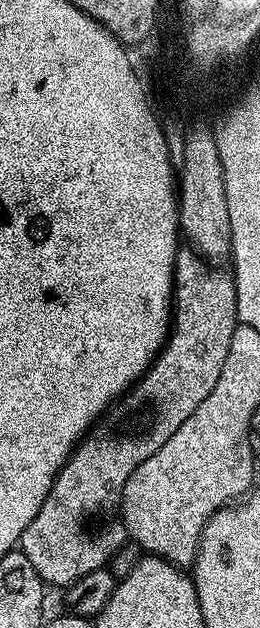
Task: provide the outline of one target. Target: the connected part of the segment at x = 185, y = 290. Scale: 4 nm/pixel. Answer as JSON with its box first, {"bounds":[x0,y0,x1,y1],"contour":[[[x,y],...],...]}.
{"bounds":[19,263,238,590],"contour":[[[177,263],[172,322],[160,353],[139,381],[105,411],[73,448],[42,506],[20,536],[19,551],[30,558],[30,566],[34,566],[45,585],[57,584],[60,590],[67,589],[78,578],[109,563],[126,539],[120,519],[124,481],[198,410],[202,398],[214,390],[214,382],[222,374],[222,362],[230,354],[230,338],[238,323],[236,282],[231,271],[196,277],[191,272],[190,265]]]}

